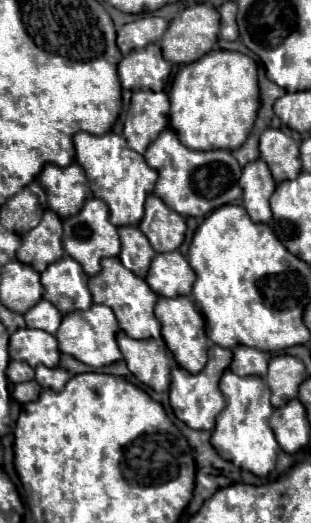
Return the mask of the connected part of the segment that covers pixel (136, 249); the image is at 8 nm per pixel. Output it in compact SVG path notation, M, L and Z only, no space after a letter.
M121 226L119 238L121 238L119 260L127 270L135 272L135 276L145 278L155 256L155 250L151 248L147 236L143 236L143 232L139 232L137 226Z

